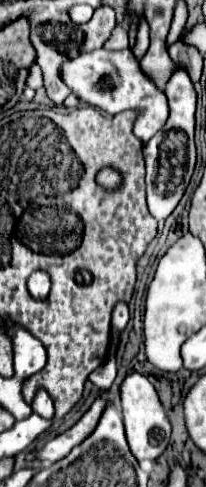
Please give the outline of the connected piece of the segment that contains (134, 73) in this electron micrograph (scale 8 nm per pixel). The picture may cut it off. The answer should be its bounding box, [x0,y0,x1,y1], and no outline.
[63,48,169,142]

